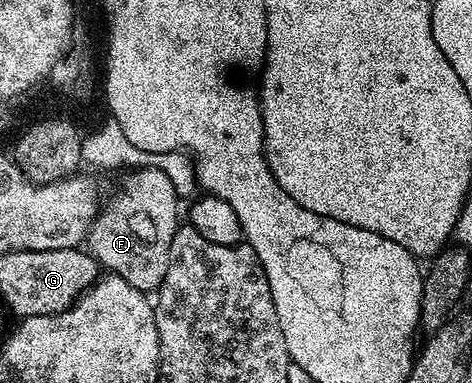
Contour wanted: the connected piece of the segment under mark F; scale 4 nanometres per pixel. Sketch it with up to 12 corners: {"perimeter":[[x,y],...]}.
{"perimeter":[[135,168],[90,224],[103,270],[153,294],[168,271],[180,198]]}

